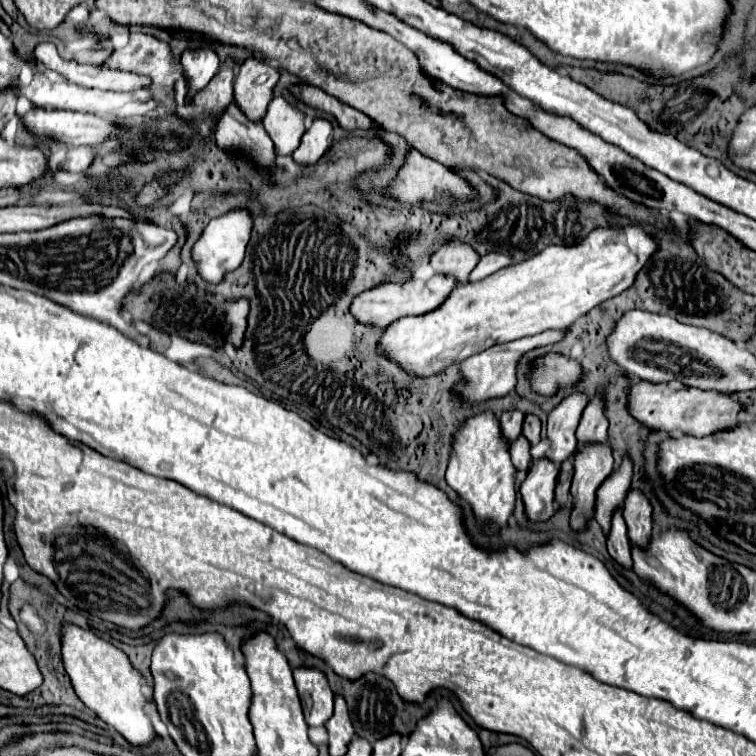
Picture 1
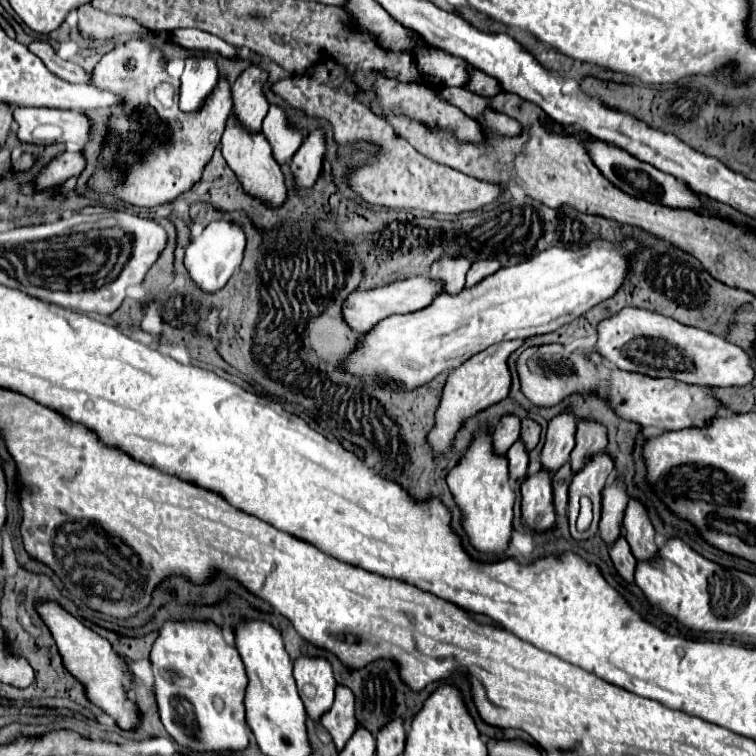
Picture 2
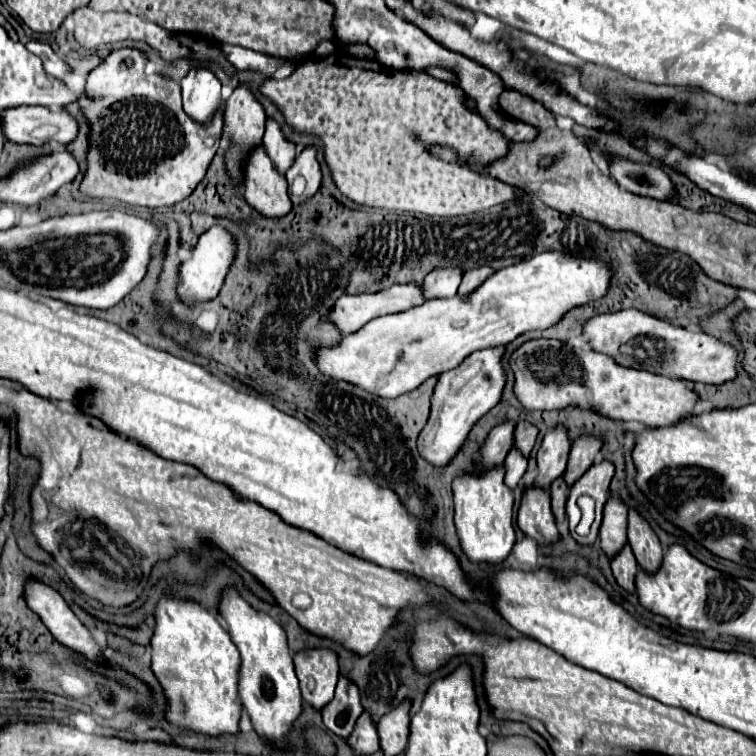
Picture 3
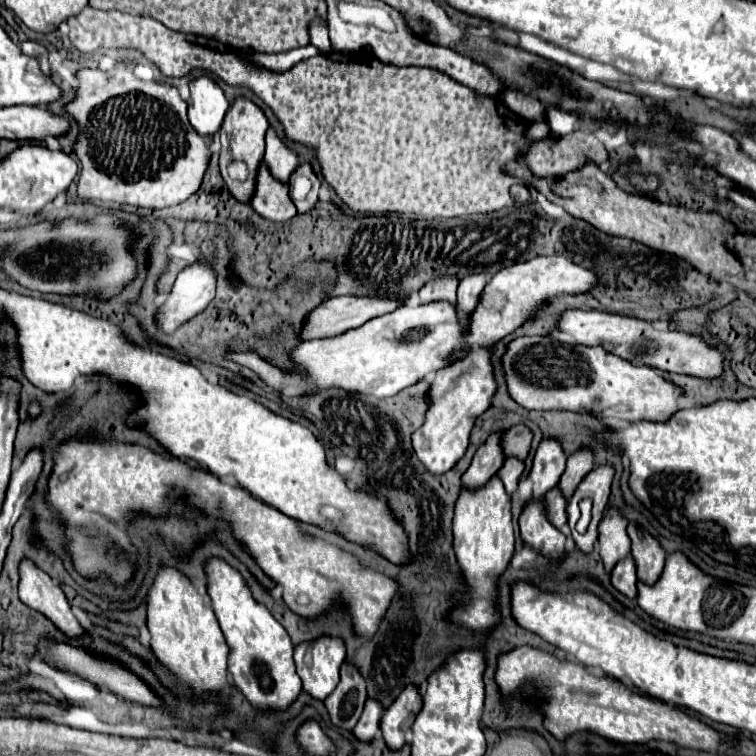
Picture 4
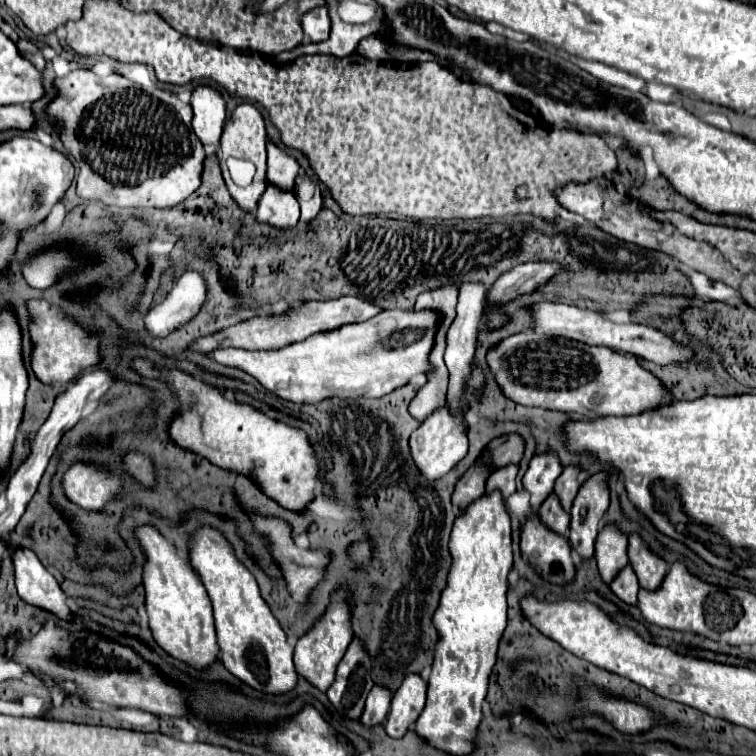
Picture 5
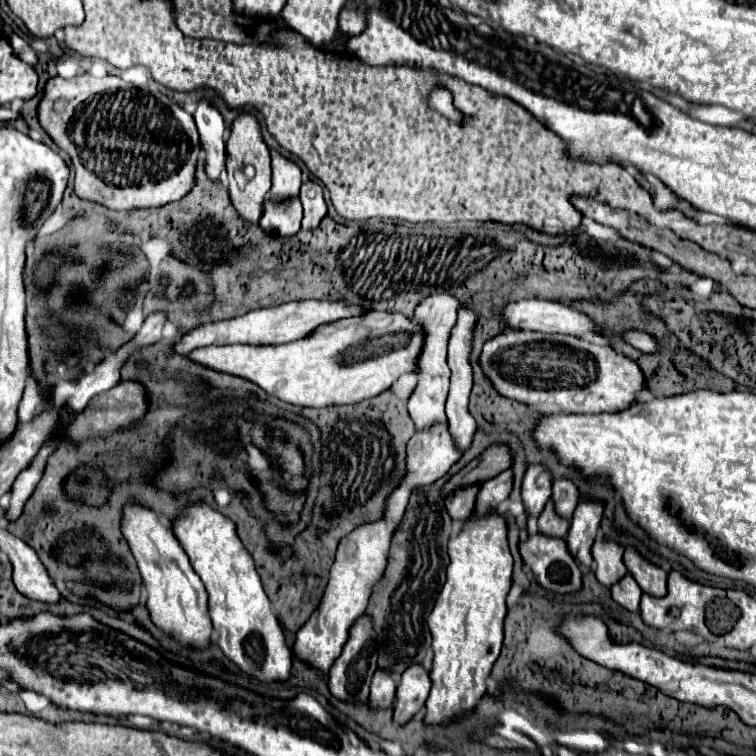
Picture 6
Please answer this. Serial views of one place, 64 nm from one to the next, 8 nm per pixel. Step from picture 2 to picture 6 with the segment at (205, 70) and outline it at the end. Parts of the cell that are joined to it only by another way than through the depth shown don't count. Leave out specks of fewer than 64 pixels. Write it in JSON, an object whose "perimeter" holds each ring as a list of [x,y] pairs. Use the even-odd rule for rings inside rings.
{"perimeter":[[[198,102],[194,122],[200,132],[200,144],[206,152],[206,174],[210,180],[222,180],[226,174],[226,144],[224,120],[208,102]]]}

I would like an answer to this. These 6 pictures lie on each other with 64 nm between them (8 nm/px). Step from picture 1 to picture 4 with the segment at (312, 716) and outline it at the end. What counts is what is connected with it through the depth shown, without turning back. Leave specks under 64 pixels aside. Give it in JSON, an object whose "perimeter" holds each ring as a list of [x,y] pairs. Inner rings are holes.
{"perimeter":[[[320,636],[310,642],[300,642],[294,650],[294,662],[302,688],[318,700],[324,700],[338,684],[338,670],[346,658],[342,638]]]}

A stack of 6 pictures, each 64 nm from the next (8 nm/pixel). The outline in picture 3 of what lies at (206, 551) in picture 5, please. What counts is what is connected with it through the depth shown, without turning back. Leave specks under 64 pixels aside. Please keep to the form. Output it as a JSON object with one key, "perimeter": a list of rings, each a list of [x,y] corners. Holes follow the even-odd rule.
{"perimeter":[[[226,586],[220,594],[218,614],[224,620],[230,640],[240,652],[238,668],[238,694],[248,710],[252,726],[258,734],[274,744],[286,742],[286,732],[302,710],[300,684],[294,674],[294,662],[288,648],[288,638],[284,628],[274,622],[268,614],[254,610],[236,590],[236,586]]]}

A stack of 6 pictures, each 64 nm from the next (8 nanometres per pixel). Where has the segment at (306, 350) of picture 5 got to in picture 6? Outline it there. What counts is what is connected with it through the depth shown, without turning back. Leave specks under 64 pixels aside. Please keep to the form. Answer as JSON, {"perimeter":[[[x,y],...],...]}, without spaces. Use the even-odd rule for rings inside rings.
{"perimeter":[[[370,310],[360,316],[342,318],[328,322],[324,326],[318,326],[312,334],[306,338],[288,342],[288,344],[270,344],[270,346],[204,346],[196,348],[188,354],[188,360],[210,368],[214,372],[230,374],[244,378],[256,386],[260,386],[266,394],[294,406],[302,408],[328,408],[336,404],[356,404],[366,398],[372,398],[374,394],[380,394],[390,388],[390,384],[406,372],[414,372],[416,358],[420,354],[422,346],[422,330],[416,326],[410,318],[406,318],[400,312],[378,312]]]}

